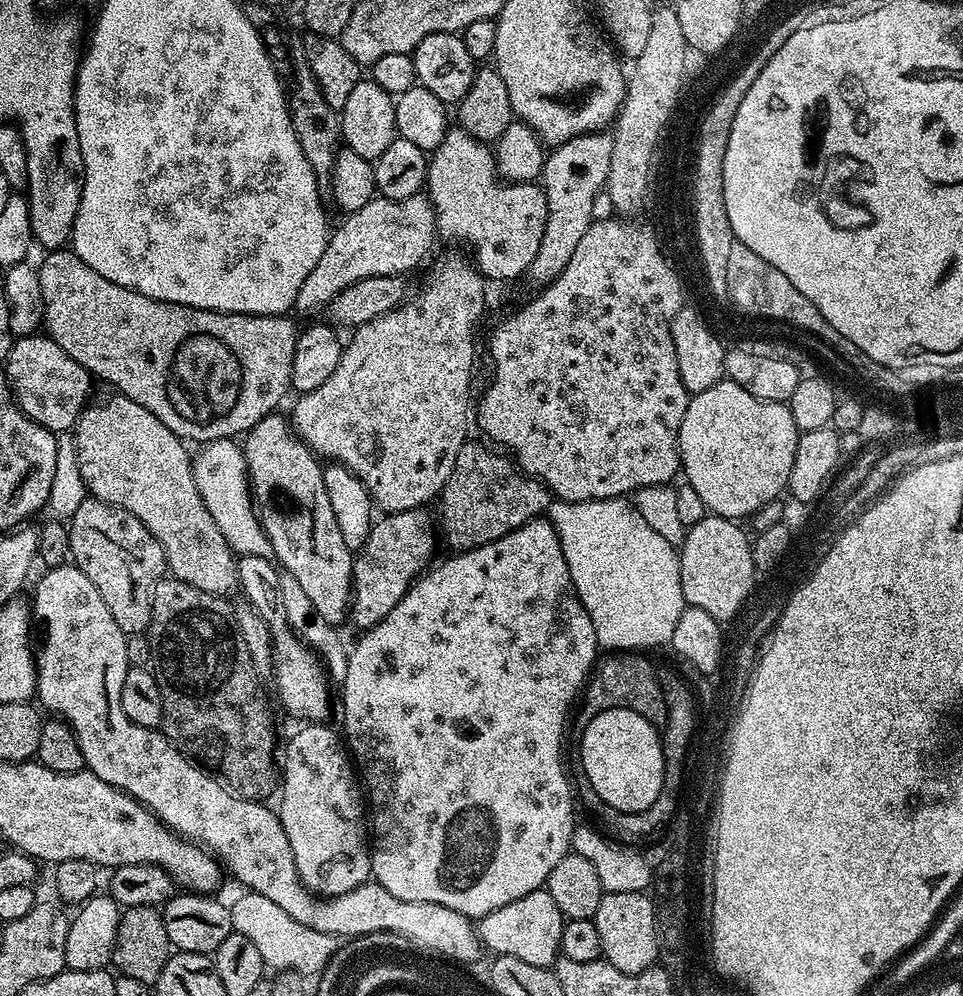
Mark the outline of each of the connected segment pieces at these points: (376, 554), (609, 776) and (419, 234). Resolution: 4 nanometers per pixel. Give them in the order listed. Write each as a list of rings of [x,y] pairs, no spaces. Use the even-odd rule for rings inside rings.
[[[427,507],[411,508],[381,515],[373,523],[364,545],[355,553],[352,561],[350,620],[353,620],[360,630],[370,629],[378,622],[382,622],[382,618],[386,618],[386,614],[390,614],[390,610],[394,610],[394,606],[398,606],[398,602],[402,602],[402,598],[417,577],[433,563],[432,555],[436,552],[436,540],[438,544],[438,528],[434,523],[433,513],[431,516],[428,511]]]
[[[632,708],[602,711],[585,727],[580,740],[579,771],[589,780],[602,802],[619,812],[644,811],[663,790],[665,776],[664,746],[657,725]]]
[[[427,195],[411,196],[405,200],[385,200],[373,198],[362,206],[362,210],[347,213],[340,225],[331,229],[328,244],[322,250],[322,258],[318,258],[314,270],[306,282],[302,282],[302,290],[298,290],[294,308],[300,312],[316,312],[319,308],[327,309],[332,299],[338,295],[347,284],[353,284],[375,276],[404,276],[411,268],[416,268],[424,260],[424,255],[432,248],[432,239],[437,239],[436,211]]]

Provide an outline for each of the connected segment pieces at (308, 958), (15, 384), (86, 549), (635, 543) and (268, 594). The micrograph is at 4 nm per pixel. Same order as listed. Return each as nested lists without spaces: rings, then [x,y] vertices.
[[[247,890],[241,893],[241,896],[230,904],[232,930],[242,934],[242,938],[250,938],[250,942],[254,942],[258,954],[262,954],[265,969],[298,972],[305,978],[311,978],[315,972],[320,972],[323,968],[325,971],[332,958],[341,951],[341,937],[310,930],[310,926],[294,922],[294,918],[290,918],[290,914],[282,910],[282,906],[270,902],[270,898],[262,898],[262,894]]]
[[[47,334],[15,337],[12,341],[12,349],[8,351],[3,361],[2,371],[8,375],[8,387],[16,398],[16,405],[26,414],[26,418],[38,422],[43,428],[49,428],[55,433],[72,432],[76,427],[76,420],[93,395],[91,394],[92,384],[94,385],[92,373],[87,372],[78,362],[74,362],[74,358],[70,358],[70,354],[66,354],[66,350],[62,350],[62,346],[58,346],[58,342],[54,342]]]
[[[95,498],[84,500],[82,506],[74,510],[66,527],[71,563],[75,564],[78,570],[82,570],[82,574],[86,574],[90,582],[94,582],[94,590],[102,594],[102,602],[106,602],[110,614],[114,614],[118,630],[122,630],[127,637],[147,633],[148,623],[152,617],[152,591],[156,583],[166,576],[164,550],[158,538],[134,514]]]
[[[624,498],[586,502],[553,499],[546,519],[558,534],[572,585],[590,614],[597,645],[621,653],[667,645],[686,607],[680,554],[642,519],[635,503]]]
[[[241,556],[236,560],[237,582],[239,591],[245,592],[247,603],[251,604],[252,609],[266,622],[268,633],[272,639],[272,671],[274,681],[276,680],[276,692],[280,695],[280,704],[298,722],[324,722],[332,712],[332,696],[328,693],[330,681],[328,673],[324,671],[324,666],[320,662],[319,656],[312,651],[308,645],[302,643],[296,637],[295,632],[288,625],[288,619],[284,617],[284,610],[280,607],[280,592],[278,586],[277,567],[264,556]]]

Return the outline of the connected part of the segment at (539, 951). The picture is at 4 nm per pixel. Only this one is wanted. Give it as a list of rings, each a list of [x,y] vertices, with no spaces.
[[[547,890],[531,892],[518,902],[510,902],[490,914],[479,917],[478,935],[481,945],[488,948],[496,956],[522,958],[522,962],[530,962],[534,966],[552,968],[560,956],[560,943],[565,917],[554,906],[554,898],[550,898]]]

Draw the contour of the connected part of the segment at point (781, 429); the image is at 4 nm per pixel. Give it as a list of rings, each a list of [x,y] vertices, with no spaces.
[[[727,378],[710,390],[695,393],[686,406],[680,427],[680,467],[683,479],[702,498],[707,511],[713,516],[725,516],[739,521],[740,516],[751,517],[766,502],[777,499],[788,486],[790,466],[794,466],[794,450],[798,450],[800,431],[796,428],[794,414],[787,403],[766,402],[746,394],[742,386]]]

